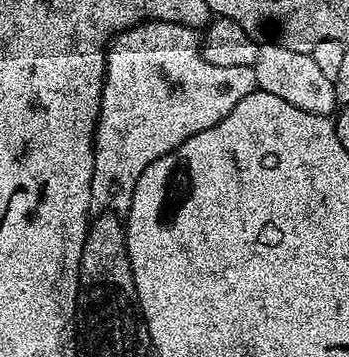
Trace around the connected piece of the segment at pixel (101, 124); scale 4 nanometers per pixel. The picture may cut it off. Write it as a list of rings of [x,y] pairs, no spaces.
[[[144,21],[123,33],[115,34],[107,47],[107,70],[103,73],[103,94],[99,108],[99,122],[95,125],[95,174],[91,180],[91,199],[100,210],[116,215],[126,214],[131,206],[133,191],[141,171],[161,155],[175,152],[185,139],[197,131],[209,131],[245,95],[256,92],[255,70],[252,66],[217,67],[203,57],[201,37],[198,32],[184,25],[168,21]]]

